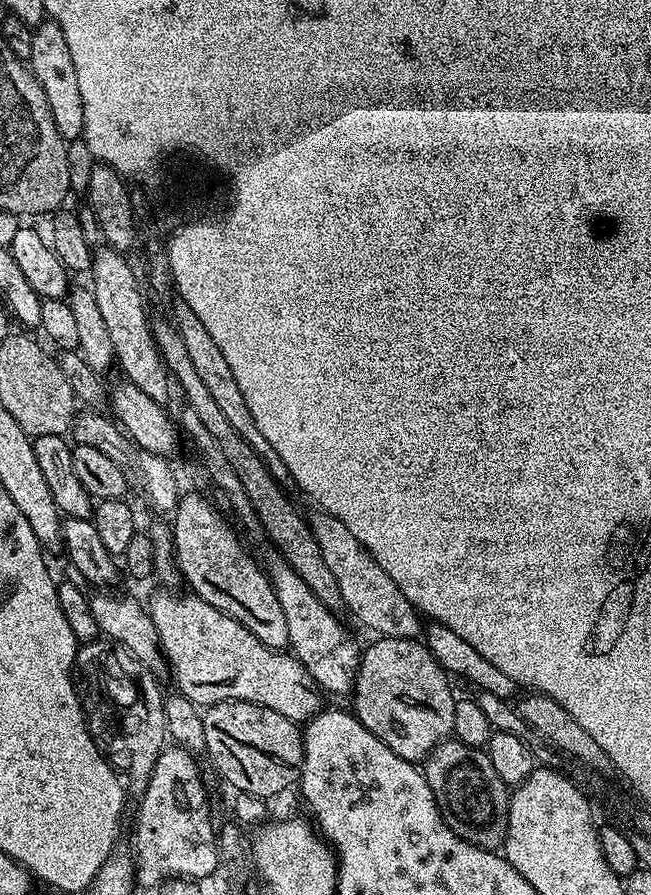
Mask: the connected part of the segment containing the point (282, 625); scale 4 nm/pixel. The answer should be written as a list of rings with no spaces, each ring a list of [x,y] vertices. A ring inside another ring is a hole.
[[[181,495],[171,520],[170,543],[174,564],[178,572],[180,568],[185,582],[192,587],[189,589],[210,602],[210,606],[242,622],[242,626],[246,626],[246,630],[250,630],[250,634],[266,646],[287,649],[286,614],[282,614],[278,594],[272,589],[268,574],[258,563],[257,557],[255,560],[244,549],[245,541],[238,535],[237,529],[231,523],[228,525],[223,514],[204,496]]]

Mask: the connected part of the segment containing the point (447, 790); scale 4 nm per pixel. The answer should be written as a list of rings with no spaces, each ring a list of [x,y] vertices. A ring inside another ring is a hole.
[[[449,738],[428,753],[422,771],[442,818],[454,835],[479,848],[496,850],[503,845],[508,829],[510,788],[494,770],[487,751]]]

